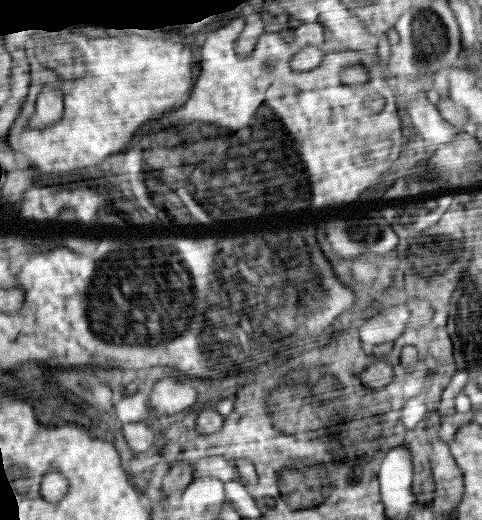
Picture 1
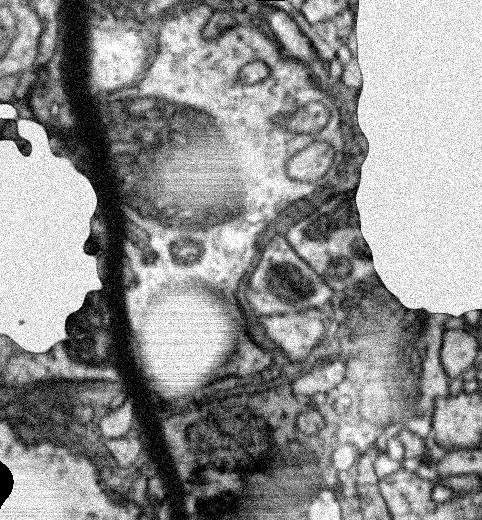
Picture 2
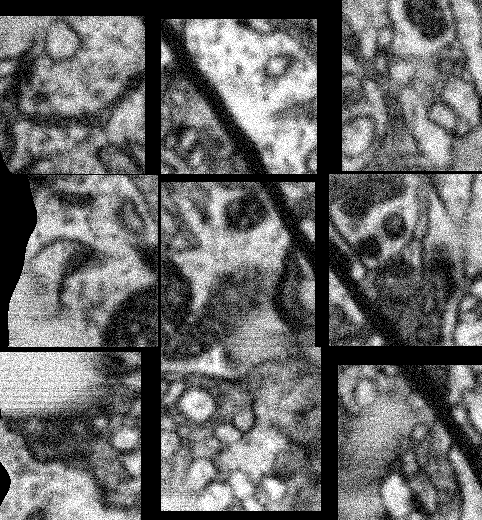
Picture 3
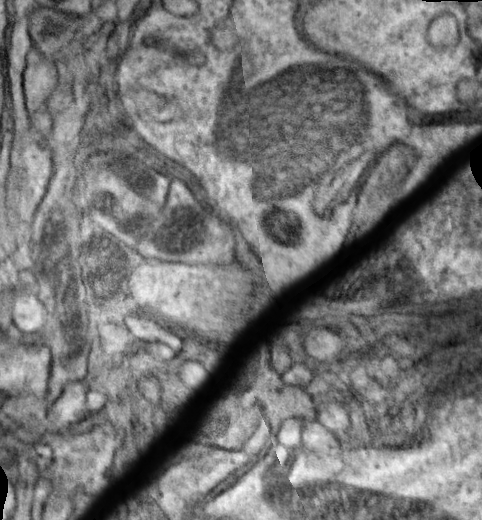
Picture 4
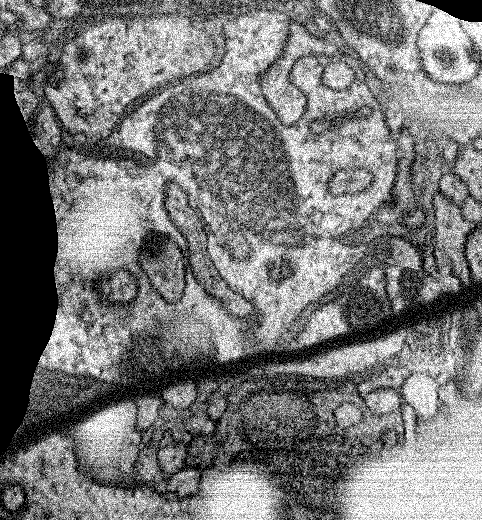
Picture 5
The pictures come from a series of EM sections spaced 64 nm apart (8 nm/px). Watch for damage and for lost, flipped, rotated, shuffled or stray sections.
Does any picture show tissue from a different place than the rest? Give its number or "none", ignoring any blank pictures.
none

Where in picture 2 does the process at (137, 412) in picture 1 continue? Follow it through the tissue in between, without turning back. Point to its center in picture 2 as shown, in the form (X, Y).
(116, 425)

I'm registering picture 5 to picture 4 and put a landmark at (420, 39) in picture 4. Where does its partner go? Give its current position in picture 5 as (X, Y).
(106, 62)

